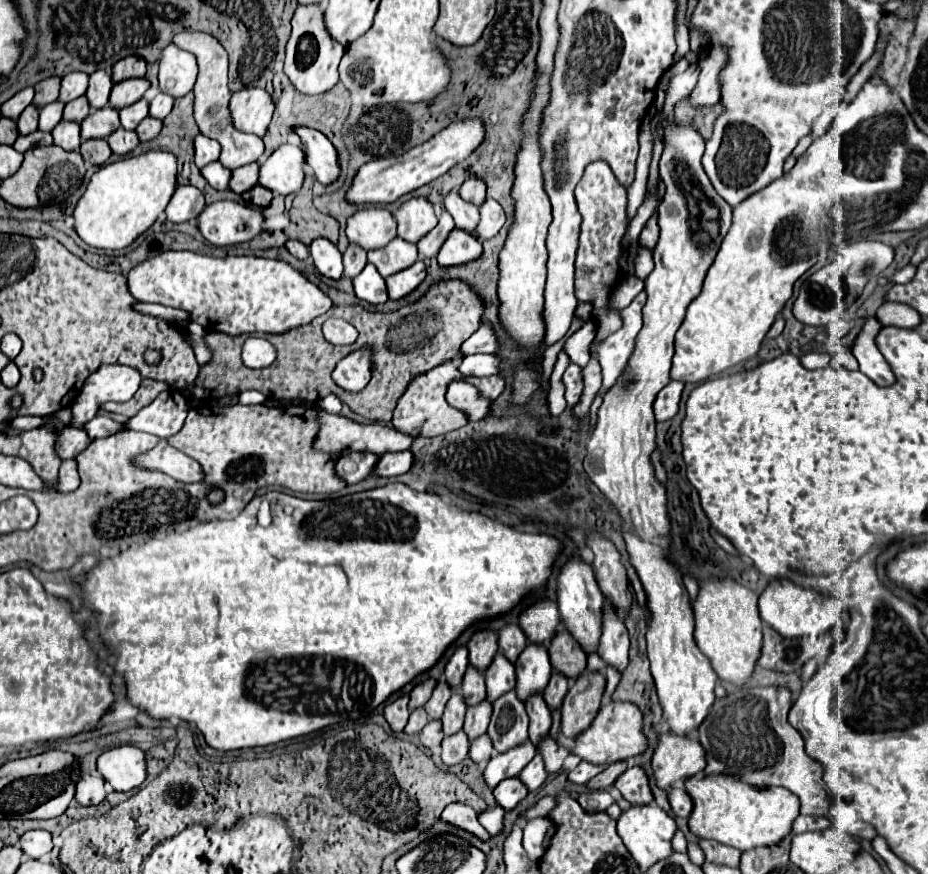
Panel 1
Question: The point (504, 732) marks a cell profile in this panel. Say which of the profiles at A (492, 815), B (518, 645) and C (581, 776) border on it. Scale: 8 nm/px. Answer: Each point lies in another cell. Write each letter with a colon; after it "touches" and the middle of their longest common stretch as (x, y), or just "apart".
A: apart
B: apart
C: apart

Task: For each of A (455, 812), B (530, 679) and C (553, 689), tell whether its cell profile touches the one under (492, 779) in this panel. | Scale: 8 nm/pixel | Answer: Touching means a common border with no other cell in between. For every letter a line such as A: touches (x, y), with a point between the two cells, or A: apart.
A: apart
B: apart
C: apart

